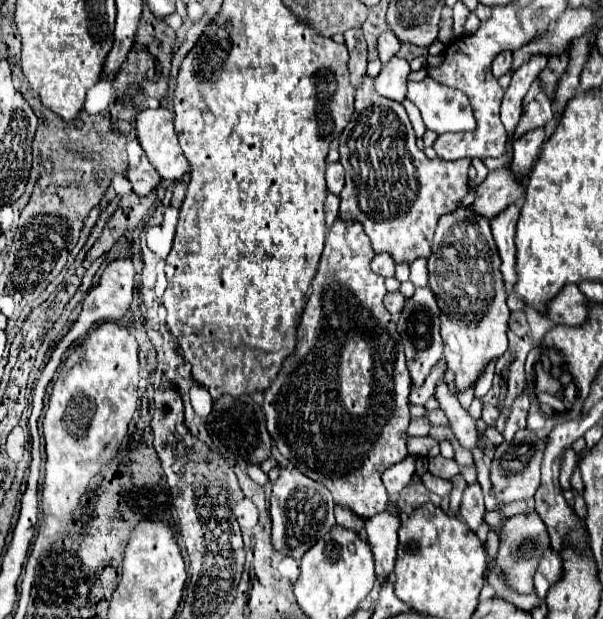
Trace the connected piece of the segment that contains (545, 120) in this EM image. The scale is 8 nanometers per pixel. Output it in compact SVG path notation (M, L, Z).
M534 81L534 85L528 91L528 95L524 97L524 103L522 103L522 119L518 123L518 131L514 131L512 143L516 139L520 139L522 135L526 135L526 131L534 131L534 127L546 127L552 119L554 119L552 103L546 97L546 93L542 91L540 83Z

